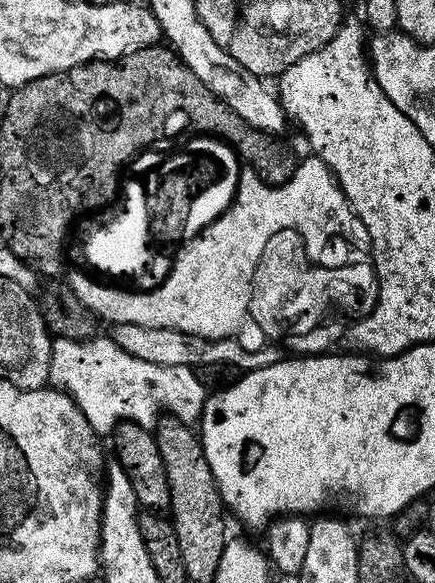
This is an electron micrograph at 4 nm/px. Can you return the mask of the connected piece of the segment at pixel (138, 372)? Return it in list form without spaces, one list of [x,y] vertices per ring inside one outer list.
[[[95,336],[89,340],[58,338],[55,343],[50,354],[49,385],[73,398],[95,435],[109,435],[122,422],[153,427],[159,421],[161,410],[171,410],[174,413],[171,415],[183,424],[194,424],[197,418],[199,421],[208,390],[190,375],[193,373],[148,364],[148,360],[140,360],[124,352],[113,337]]]

